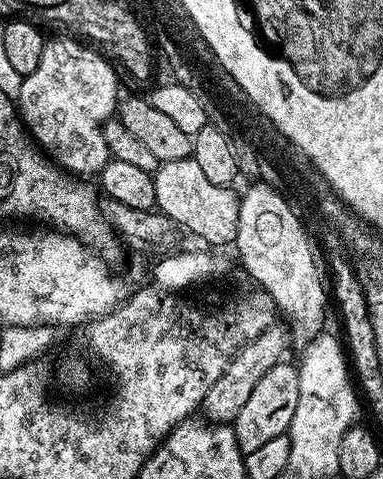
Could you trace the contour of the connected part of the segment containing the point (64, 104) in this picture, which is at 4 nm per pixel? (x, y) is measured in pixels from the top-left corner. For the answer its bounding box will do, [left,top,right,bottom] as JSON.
[18,39,118,174]

